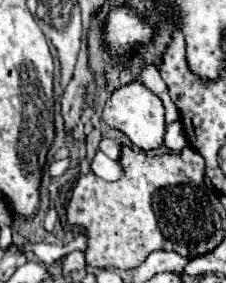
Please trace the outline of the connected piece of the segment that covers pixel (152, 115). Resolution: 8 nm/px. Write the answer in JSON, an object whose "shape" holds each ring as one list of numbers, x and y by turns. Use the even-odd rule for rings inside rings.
{"shape":[[139,81,127,83,127,85,119,87,117,91,113,91,111,99,107,101,107,105,103,109,103,119,107,121,109,127,123,131,133,141,133,145,137,145,143,151,153,151,163,145,165,107,161,103,161,99]]}

